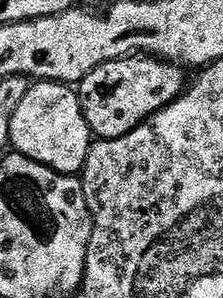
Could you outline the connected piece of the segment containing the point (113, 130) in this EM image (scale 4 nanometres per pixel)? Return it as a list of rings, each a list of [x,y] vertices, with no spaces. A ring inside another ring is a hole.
[[[131,53],[92,69],[77,88],[91,132],[98,139],[115,139],[132,133],[134,127],[178,99],[188,83],[185,73],[177,62],[141,53]]]

